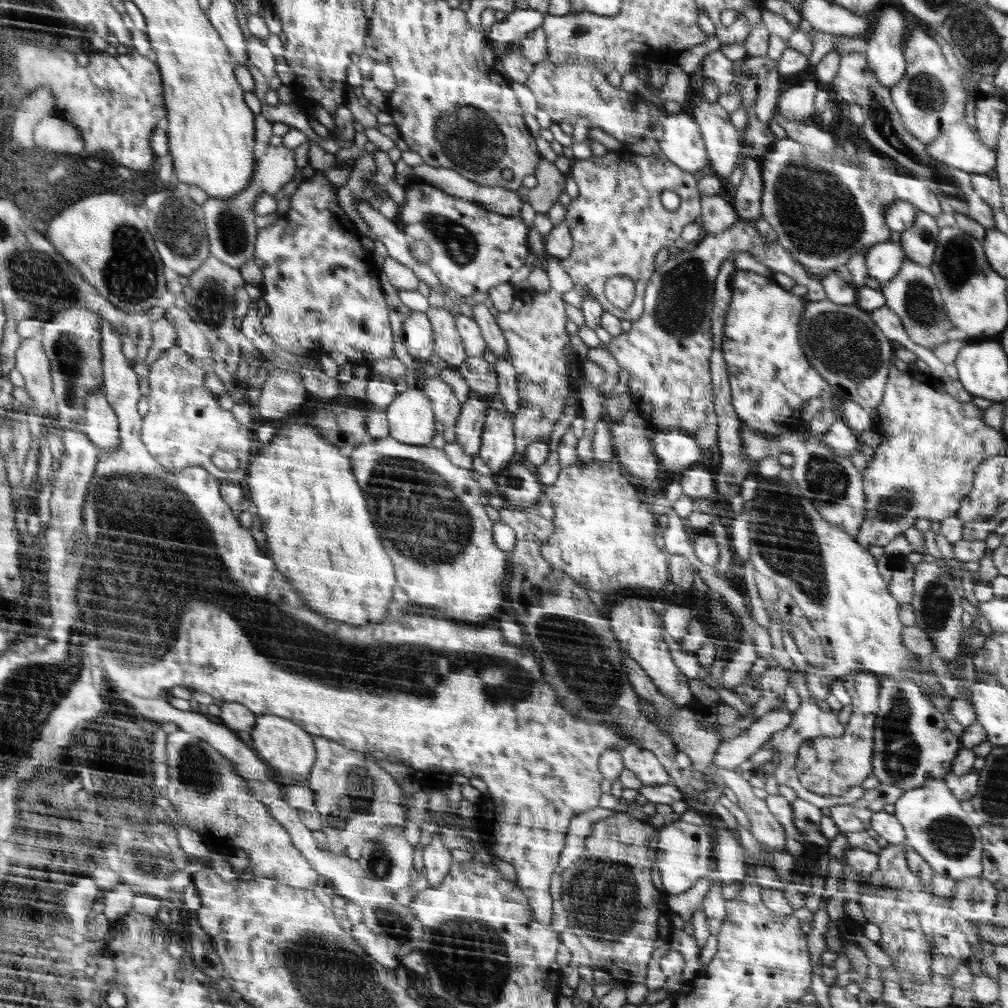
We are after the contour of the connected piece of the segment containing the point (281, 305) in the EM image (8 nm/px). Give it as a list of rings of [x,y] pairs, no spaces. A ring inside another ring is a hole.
[[[307,169],[307,177],[299,184],[296,192],[290,195],[290,208],[288,208],[285,215],[280,216],[275,224],[258,231],[253,260],[262,271],[262,281],[259,287],[268,307],[268,312],[261,319],[261,323],[265,333],[280,348],[291,353],[304,355],[311,351],[315,352],[315,354],[329,355],[330,352],[336,350],[336,352],[342,352],[344,356],[347,356],[350,362],[357,363],[360,367],[367,366],[371,368],[376,361],[390,358],[394,354],[394,334],[392,334],[390,321],[388,321],[388,308],[386,308],[386,302],[384,302],[384,292],[382,292],[380,282],[378,282],[378,274],[381,273],[382,269],[378,267],[376,260],[374,260],[373,251],[367,251],[362,248],[362,244],[360,244],[360,232],[354,228],[352,220],[340,208],[338,198],[334,196],[334,190],[332,190],[330,182],[322,174],[323,170]]]

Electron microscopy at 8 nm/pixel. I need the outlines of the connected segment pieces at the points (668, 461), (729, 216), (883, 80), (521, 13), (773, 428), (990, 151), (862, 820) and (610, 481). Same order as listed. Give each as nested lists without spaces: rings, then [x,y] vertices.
[[[684,429],[657,430],[652,446],[666,470],[683,472],[702,458],[702,448],[692,433]]]
[[[719,194],[701,196],[703,198],[703,218],[700,225],[707,234],[722,234],[737,222],[735,208]]]
[[[886,8],[875,13],[874,22],[873,30],[866,38],[867,63],[878,83],[886,89],[892,89],[906,73],[904,44],[909,35],[908,28],[902,13],[896,8]]]
[[[514,9],[503,21],[495,21],[486,31],[488,46],[496,54],[505,52],[510,43],[518,43],[527,37],[529,32],[543,25],[544,14],[534,9]]]
[[[738,270],[733,276],[733,289],[730,297],[721,342],[721,355],[727,367],[731,388],[731,403],[737,417],[750,429],[764,435],[786,435],[786,432],[800,431],[800,408],[810,398],[832,399],[834,390],[830,383],[807,359],[799,341],[799,322],[803,318],[807,300],[786,291],[772,277],[752,271]]]
[[[966,118],[952,125],[934,143],[924,146],[924,152],[936,162],[942,162],[969,173],[984,174],[996,167],[996,147],[984,146],[970,129]]]
[[[879,783],[875,788],[866,790],[862,798],[852,804],[831,806],[830,818],[841,833],[866,831],[871,816],[882,811],[886,804],[894,804],[902,793],[895,786]]]
[[[614,458],[607,462],[597,459],[590,462],[578,461],[575,465],[561,468],[556,482],[543,487],[554,508],[555,532],[542,547],[542,556],[556,570],[575,578],[585,590],[610,593],[619,589],[660,590],[668,580],[666,552],[654,544],[654,516],[646,504],[640,502],[638,492],[630,484],[628,476],[622,474],[619,461]]]

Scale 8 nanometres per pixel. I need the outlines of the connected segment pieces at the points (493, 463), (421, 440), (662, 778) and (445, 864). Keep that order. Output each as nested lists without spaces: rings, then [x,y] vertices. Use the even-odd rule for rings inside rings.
[[[488,407],[477,456],[484,460],[494,475],[508,466],[508,462],[517,454],[514,452],[514,431],[512,414],[496,412],[496,409]]]
[[[414,386],[398,393],[385,408],[389,435],[398,442],[422,446],[430,444],[436,434],[434,410],[429,395]]]
[[[627,744],[620,750],[626,769],[631,770],[643,782],[644,785],[659,785],[672,783],[673,780],[656,755],[646,747]]]
[[[435,833],[432,842],[422,847],[424,876],[432,887],[438,886],[444,877],[451,873],[454,860],[451,850],[442,842],[442,836]]]

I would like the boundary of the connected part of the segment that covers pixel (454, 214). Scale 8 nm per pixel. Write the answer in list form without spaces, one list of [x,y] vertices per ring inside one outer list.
[[[417,181],[404,187],[406,203],[400,206],[398,223],[406,237],[423,242],[431,252],[429,265],[446,288],[464,296],[488,292],[502,283],[508,283],[512,274],[524,264],[528,256],[528,226],[519,217],[503,216],[476,206],[474,201],[446,194],[439,187]]]

